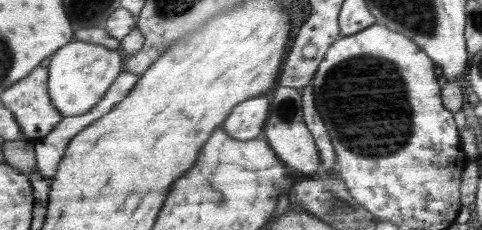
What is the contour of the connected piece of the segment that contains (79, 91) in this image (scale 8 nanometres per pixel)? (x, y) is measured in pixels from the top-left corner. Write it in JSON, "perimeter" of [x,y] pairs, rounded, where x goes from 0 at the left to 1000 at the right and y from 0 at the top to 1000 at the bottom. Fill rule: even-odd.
{"perimeter":[[[156,174],[112,230],[102,291],[102,409],[131,509],[176,496],[205,443],[251,322],[255,243],[245,217]]]}

